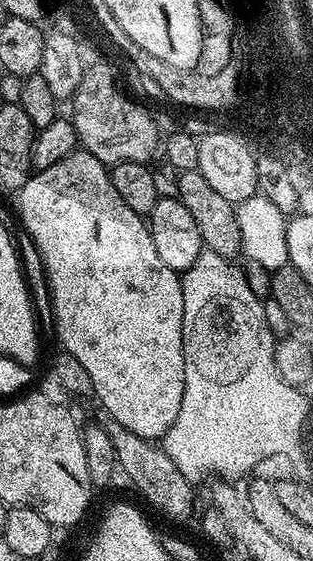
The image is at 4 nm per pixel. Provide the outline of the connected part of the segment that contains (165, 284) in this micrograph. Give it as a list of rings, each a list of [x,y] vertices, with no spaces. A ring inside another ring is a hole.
[[[75,150],[67,158],[55,162],[55,166],[34,171],[26,184],[20,188],[18,196],[21,196],[17,200],[18,206],[21,207],[21,224],[29,231],[29,236],[33,239],[38,254],[41,255],[45,276],[49,279],[49,292],[53,295],[53,320],[57,323],[57,336],[62,344],[60,347],[69,352],[87,370],[94,386],[93,396],[105,407],[106,417],[109,420],[119,422],[119,426],[139,434],[150,442],[164,437],[166,430],[173,425],[179,414],[179,406],[185,393],[182,277],[167,266],[163,266],[163,261],[155,250],[155,242],[151,242],[148,223],[138,212],[131,210],[131,206],[127,206],[123,198],[119,198],[119,190],[115,190],[110,169],[86,150]]]

